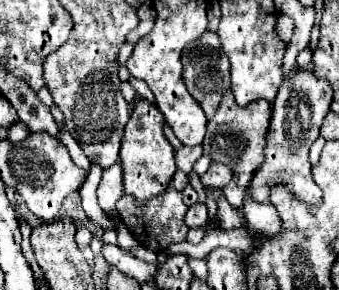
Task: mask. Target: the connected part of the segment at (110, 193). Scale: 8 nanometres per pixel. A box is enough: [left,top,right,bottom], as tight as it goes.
[96,162,124,212]

